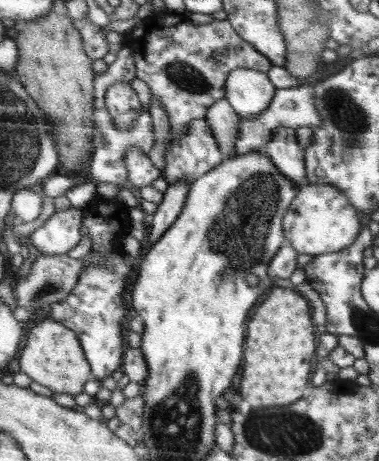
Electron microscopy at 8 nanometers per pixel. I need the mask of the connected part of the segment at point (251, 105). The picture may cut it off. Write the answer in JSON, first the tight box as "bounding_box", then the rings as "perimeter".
{"bounding_box":[226,68,277,117],"perimeter":[[[247,68],[235,69],[226,81],[226,101],[239,117],[255,116],[272,101],[277,88],[266,73]]]}

